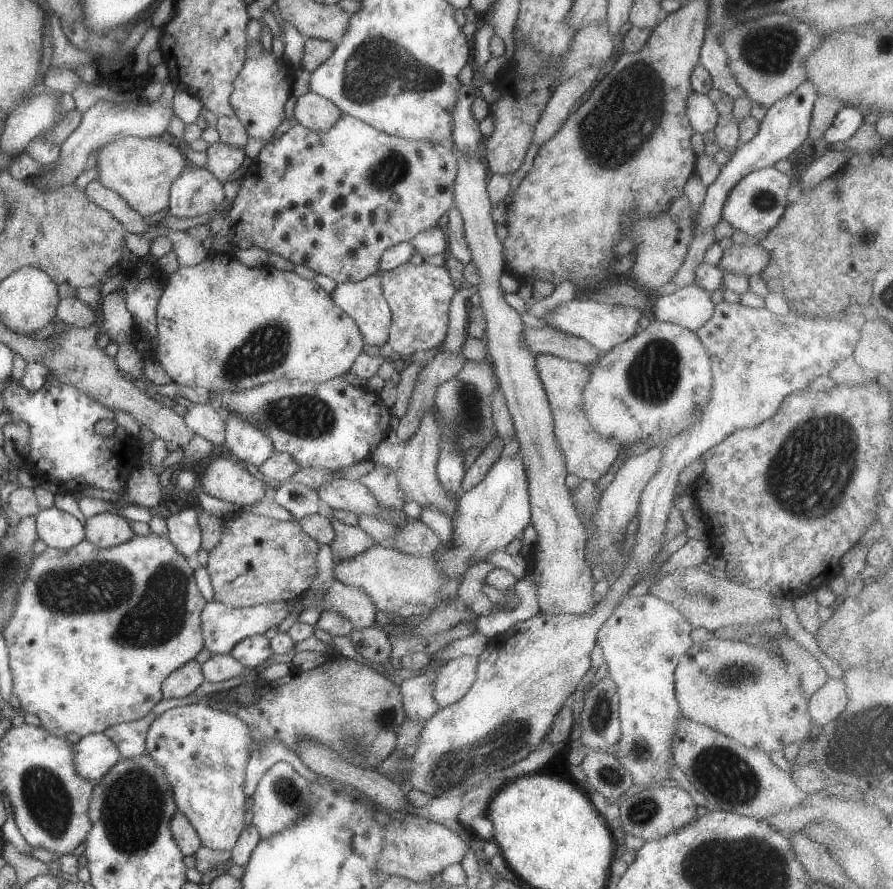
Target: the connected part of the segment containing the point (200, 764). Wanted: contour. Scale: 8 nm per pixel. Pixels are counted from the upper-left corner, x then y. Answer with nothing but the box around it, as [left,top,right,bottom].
[145,702,252,851]

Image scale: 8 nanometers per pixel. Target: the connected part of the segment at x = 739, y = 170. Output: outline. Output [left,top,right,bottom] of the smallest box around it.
[694,80,817,235]

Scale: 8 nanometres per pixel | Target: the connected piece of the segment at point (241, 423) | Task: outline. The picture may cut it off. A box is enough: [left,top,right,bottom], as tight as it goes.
[224,413,272,467]

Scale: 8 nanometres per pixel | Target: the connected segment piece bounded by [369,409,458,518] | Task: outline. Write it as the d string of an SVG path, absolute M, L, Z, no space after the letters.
M427 409L422 412L413 436L400 443L390 438L383 440L370 454L369 459L375 465L386 466L393 470L396 481L401 489L406 492L407 501L415 501L421 508L435 507L451 518L456 509L458 496L445 493L437 480L436 462L440 449L439 430L434 412Z

